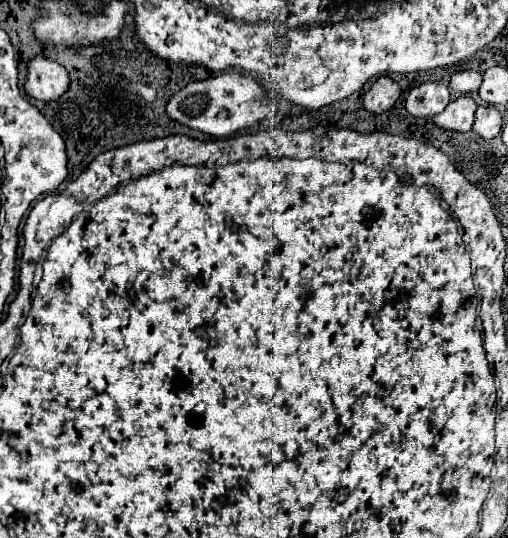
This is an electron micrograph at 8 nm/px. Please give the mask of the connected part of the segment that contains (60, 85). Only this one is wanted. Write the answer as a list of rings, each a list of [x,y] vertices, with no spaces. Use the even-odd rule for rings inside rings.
[[[44,54],[34,56],[26,68],[24,90],[28,96],[50,102],[60,98],[68,88],[68,72],[62,64],[46,58]]]

